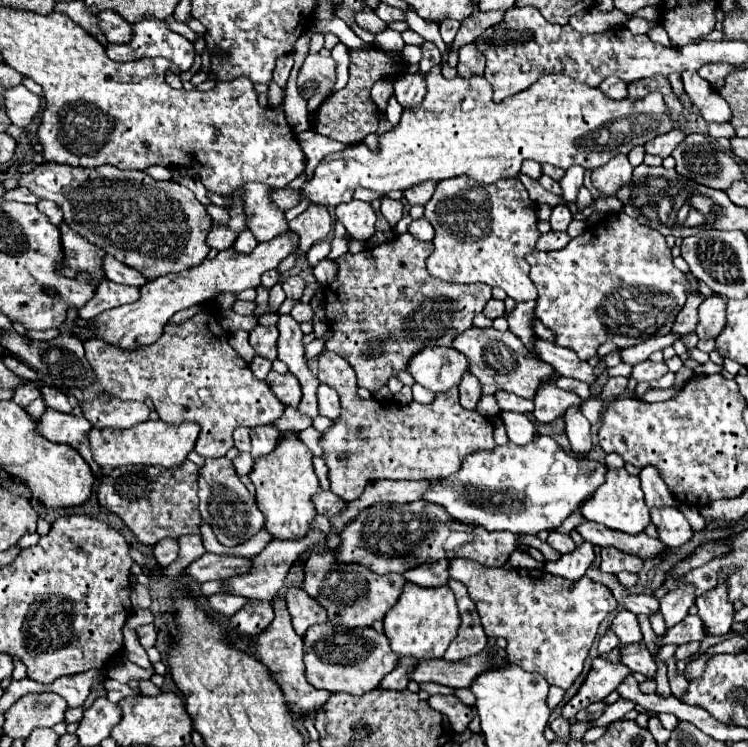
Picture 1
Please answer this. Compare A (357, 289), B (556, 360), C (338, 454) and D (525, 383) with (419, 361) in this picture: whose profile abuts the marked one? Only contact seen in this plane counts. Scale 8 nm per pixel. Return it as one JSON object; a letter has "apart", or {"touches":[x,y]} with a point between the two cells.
{"A":{"touches":[423,349]},"B":"apart","C":{"touches":[446,390]},"D":{"touches":[462,354]}}

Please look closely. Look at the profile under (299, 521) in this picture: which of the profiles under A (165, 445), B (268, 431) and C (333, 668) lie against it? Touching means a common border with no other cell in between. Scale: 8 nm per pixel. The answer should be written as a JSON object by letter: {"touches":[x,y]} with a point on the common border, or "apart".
{"A":"apart","B":{"touches":[271,450]},"C":"apart"}

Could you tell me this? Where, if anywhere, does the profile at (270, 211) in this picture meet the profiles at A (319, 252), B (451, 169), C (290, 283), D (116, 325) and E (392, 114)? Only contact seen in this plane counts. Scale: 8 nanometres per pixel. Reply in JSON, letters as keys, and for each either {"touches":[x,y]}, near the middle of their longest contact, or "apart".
{"A":"apart","B":{"touches":[275,202]},"C":"apart","D":{"touches":[274,238]},"E":"apart"}

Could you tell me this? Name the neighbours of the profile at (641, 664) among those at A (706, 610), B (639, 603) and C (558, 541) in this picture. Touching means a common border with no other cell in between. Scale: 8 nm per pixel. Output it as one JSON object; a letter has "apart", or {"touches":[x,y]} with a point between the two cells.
{"A":"apart","B":"apart","C":"apart"}

